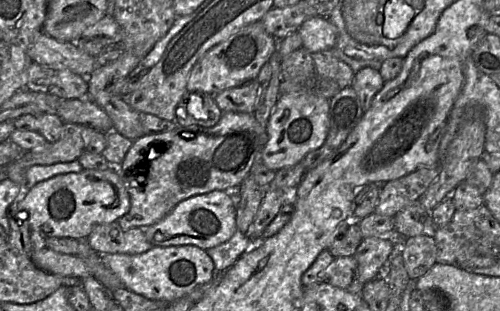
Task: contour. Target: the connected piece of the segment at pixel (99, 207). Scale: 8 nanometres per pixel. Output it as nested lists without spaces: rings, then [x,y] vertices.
[[[118,167],[104,170],[83,169],[79,173],[56,175],[39,182],[16,199],[17,210],[25,210],[31,232],[40,232],[44,238],[73,238],[87,240],[92,230],[104,224],[117,222],[130,210],[128,186],[135,181],[145,183],[145,175],[122,175]]]

